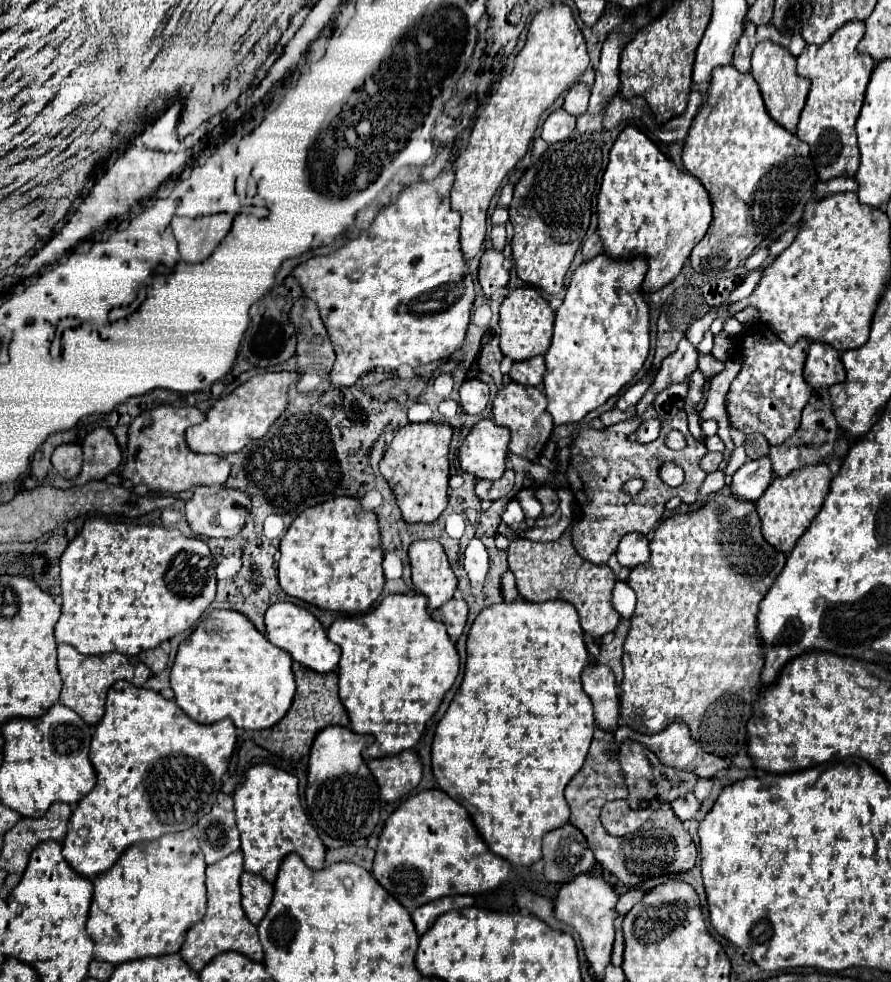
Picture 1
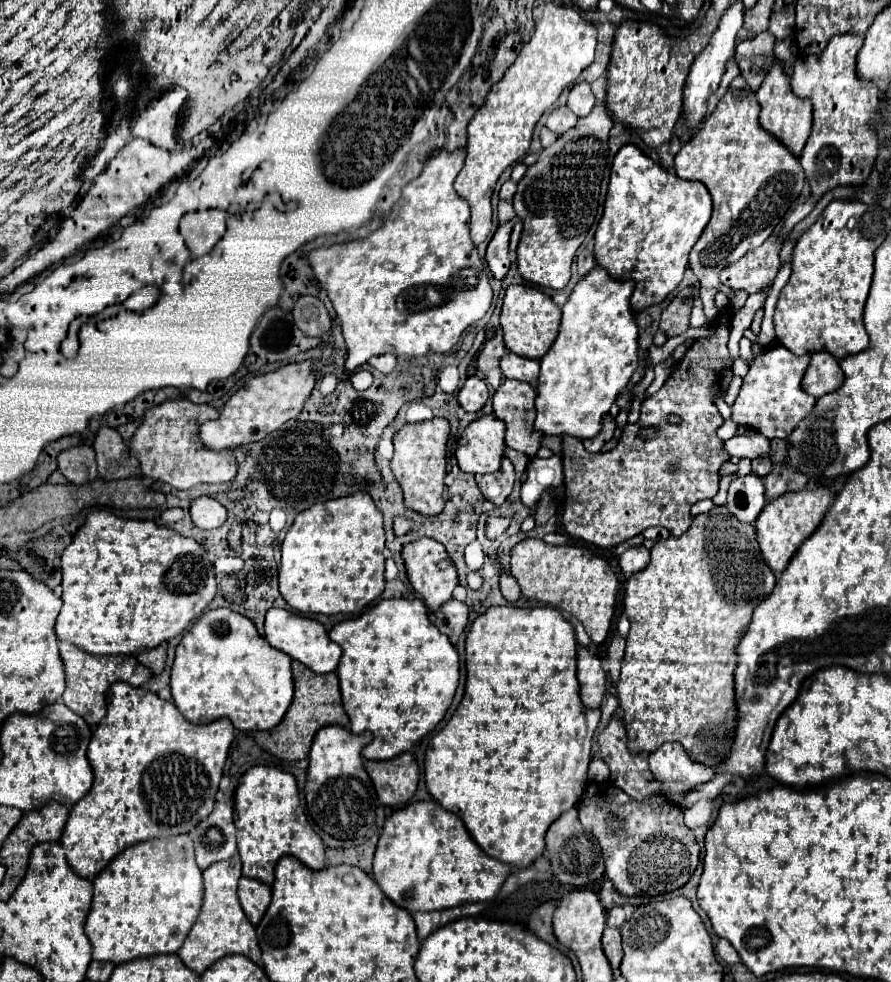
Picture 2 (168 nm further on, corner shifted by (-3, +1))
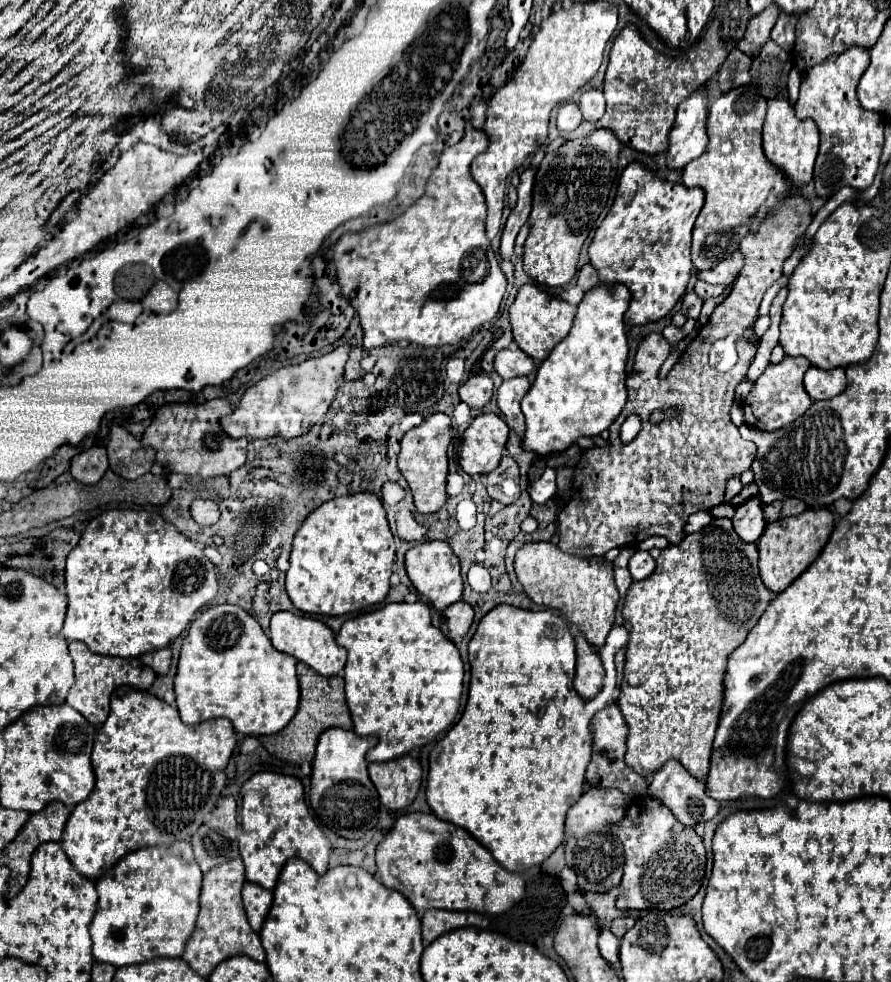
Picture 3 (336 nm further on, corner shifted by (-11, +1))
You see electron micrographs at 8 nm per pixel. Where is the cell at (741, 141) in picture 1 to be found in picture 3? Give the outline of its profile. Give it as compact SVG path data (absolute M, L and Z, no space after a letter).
M753 86L733 88L721 94L707 114L707 150L683 168L683 184L705 192L703 210L693 226L691 258L697 270L709 270L737 250L741 238L755 230L791 194L791 184L763 156L761 128L765 110L767 100Z

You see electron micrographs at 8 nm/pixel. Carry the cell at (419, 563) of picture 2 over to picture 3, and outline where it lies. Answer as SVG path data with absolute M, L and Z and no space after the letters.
M433 540L433 542L419 542L413 548L407 550L405 554L407 558L407 576L411 580L411 584L415 586L415 590L429 598L435 610L445 610L447 606L451 606L453 602L461 600L463 594L463 578L459 572L459 560L453 554L453 550L449 548L447 542L441 540Z

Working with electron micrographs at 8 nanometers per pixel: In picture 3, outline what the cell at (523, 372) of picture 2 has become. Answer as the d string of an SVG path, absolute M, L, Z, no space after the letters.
M505 348L501 350L497 356L495 356L495 372L503 378L503 380L509 380L509 378L515 378L515 376L527 376L535 364L533 364L533 358L529 358L523 350L511 350L511 348Z

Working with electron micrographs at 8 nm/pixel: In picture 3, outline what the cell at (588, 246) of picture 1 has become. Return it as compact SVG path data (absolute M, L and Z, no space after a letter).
M587 262L581 270L579 270L579 276L577 276L577 286L585 292L585 290L591 290L593 286L599 284L599 276L595 272L595 268Z

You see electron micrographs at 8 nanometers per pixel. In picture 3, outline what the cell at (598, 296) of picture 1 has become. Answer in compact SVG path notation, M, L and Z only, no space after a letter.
M599 284L597 288L585 294L583 302L577 306L577 316L571 332L553 348L549 358L539 366L537 378L521 402L521 408L525 414L525 436L521 440L521 446L525 450L535 452L539 456L565 452L581 436L591 436L591 438L599 436L619 416L627 400L625 380L627 380L629 348L627 348L623 316L625 316L625 310L629 308L629 300L631 300L631 294L623 284L613 288L605 288Z

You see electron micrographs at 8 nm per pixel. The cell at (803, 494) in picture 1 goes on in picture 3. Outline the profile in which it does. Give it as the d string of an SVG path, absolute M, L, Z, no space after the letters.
M827 508L807 510L799 516L791 516L791 518L785 518L781 522L767 524L763 536L757 542L759 576L763 578L763 584L773 594L781 594L821 554L821 550L825 548L831 532L833 532L833 514Z

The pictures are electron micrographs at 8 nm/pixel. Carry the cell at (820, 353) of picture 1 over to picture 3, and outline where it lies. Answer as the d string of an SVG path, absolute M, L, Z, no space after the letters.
M811 366L805 374L805 390L813 400L829 400L847 388L847 378L843 368L817 370Z

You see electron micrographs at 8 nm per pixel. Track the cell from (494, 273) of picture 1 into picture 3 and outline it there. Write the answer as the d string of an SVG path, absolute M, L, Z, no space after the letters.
M529 166L523 174L521 174L521 184L517 186L519 192L519 200L517 206L511 210L505 228L503 228L503 236L501 236L501 256L505 260L511 260L513 256L513 244L517 238L519 228L527 222L529 212L531 212L531 190L533 190L533 182L535 182L535 168Z

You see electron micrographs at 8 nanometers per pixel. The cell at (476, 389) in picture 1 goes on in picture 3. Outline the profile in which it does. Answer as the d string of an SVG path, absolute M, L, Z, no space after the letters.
M487 374L471 376L459 386L459 396L471 408L483 408L493 396L493 380Z

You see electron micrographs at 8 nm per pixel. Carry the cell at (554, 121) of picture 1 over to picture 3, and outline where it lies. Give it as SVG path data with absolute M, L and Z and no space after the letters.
M567 102L559 108L559 114L557 114L557 128L561 132L573 132L579 124L583 122L581 118L581 110L575 102Z

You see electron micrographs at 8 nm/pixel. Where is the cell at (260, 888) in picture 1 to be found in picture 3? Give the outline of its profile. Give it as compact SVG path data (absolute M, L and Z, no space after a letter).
M245 882L245 886L243 886L243 906L245 906L247 920L249 920L249 924L255 932L261 930L261 924L263 924L269 908L271 908L271 900L273 900L273 892L269 892L261 886L255 886L251 882Z

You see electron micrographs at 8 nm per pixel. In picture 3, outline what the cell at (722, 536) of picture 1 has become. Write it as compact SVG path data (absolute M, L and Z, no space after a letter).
M711 520L703 530L685 536L681 544L667 546L657 558L655 572L629 586L621 614L625 618L623 626L633 628L633 632L625 646L625 676L617 700L629 728L625 754L629 768L641 776L651 776L667 760L677 760L697 780L707 778L711 744L723 704L727 658L745 642L749 630L759 622L773 596L759 578L757 546L741 542L731 520Z

